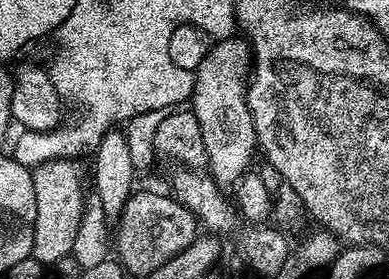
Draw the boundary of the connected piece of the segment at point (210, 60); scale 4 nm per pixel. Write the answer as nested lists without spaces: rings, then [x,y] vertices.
[[[239,35],[231,36],[228,39],[218,40],[213,46],[215,46],[212,50],[211,48],[206,52],[204,59],[199,63],[199,66],[195,71],[195,85],[194,85],[194,93],[191,98],[191,110],[194,112],[195,116],[198,119],[198,124],[201,125],[202,136],[205,142],[205,149],[207,155],[207,169],[210,173],[213,180],[218,183],[220,186],[229,187],[233,184],[236,184],[243,178],[243,176],[250,170],[250,163],[253,159],[253,155],[257,153],[258,150],[258,137],[256,135],[256,127],[253,123],[252,119],[252,111],[248,107],[247,103],[247,85],[250,80],[250,73],[253,69],[253,56],[251,53],[251,45],[247,42],[246,38],[243,38]]]

